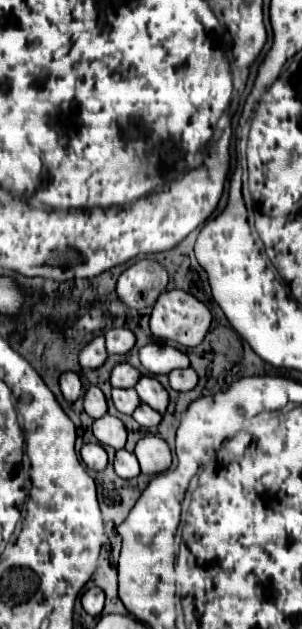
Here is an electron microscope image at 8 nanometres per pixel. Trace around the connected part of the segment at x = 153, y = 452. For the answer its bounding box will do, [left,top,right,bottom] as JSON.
[134,435,172,475]

